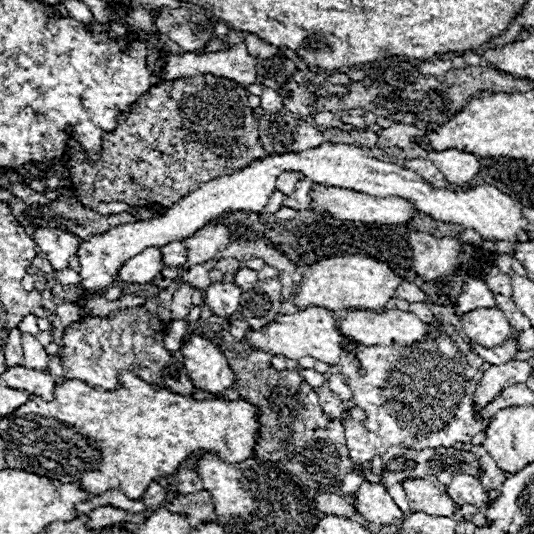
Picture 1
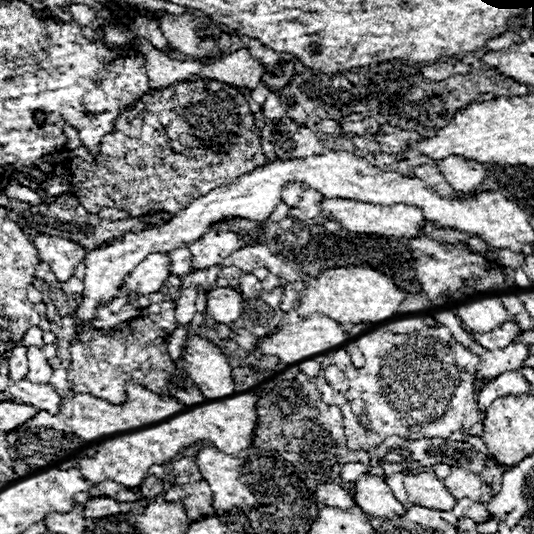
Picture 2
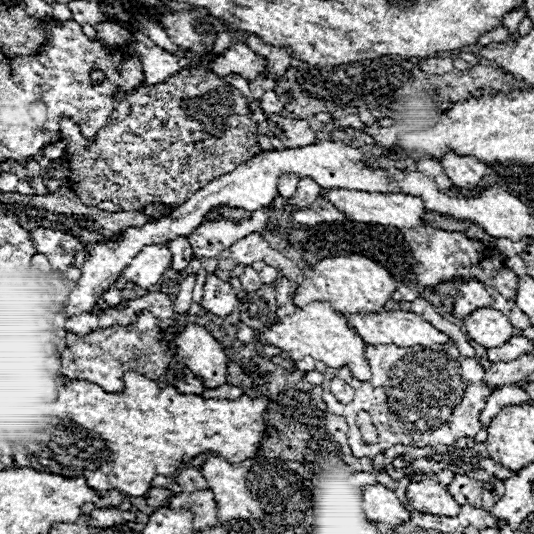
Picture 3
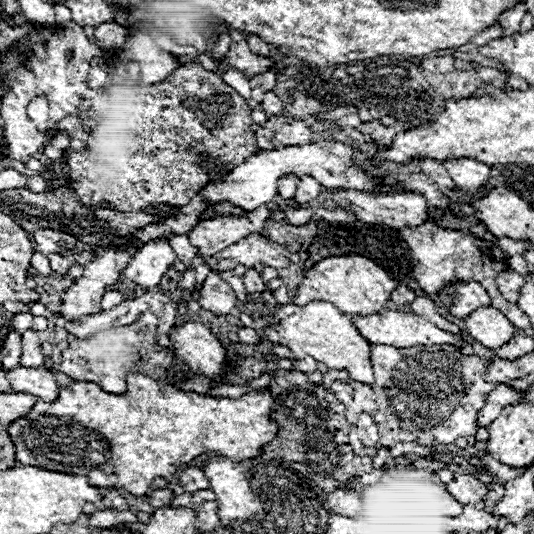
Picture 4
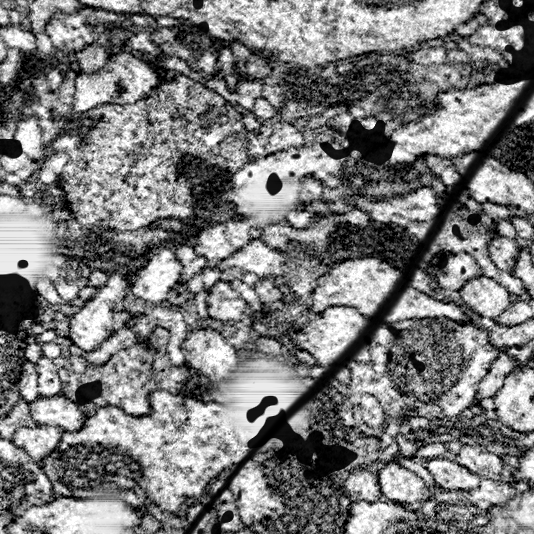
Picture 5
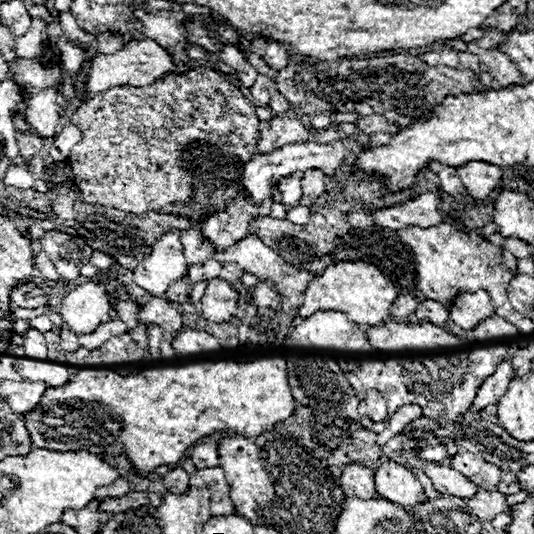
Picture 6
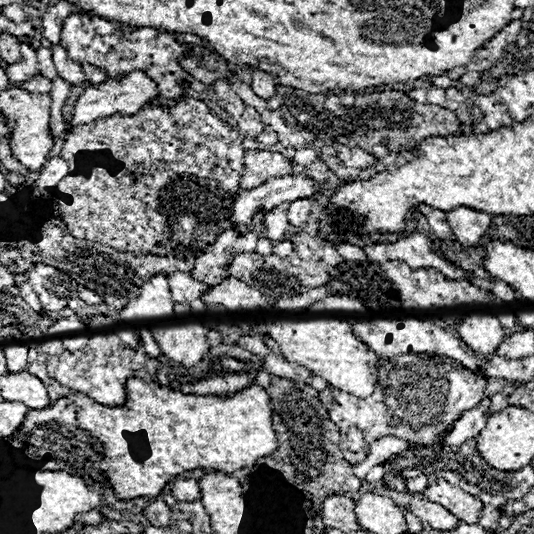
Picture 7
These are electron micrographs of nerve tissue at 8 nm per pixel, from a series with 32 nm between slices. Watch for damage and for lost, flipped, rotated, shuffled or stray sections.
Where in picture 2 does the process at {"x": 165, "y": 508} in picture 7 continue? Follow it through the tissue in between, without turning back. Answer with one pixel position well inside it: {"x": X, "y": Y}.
{"x": 151, "y": 487}

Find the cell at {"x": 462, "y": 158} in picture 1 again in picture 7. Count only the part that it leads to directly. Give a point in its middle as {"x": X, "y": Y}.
{"x": 468, "y": 226}

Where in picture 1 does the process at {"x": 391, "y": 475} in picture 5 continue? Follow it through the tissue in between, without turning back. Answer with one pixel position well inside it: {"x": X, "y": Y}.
{"x": 373, "y": 502}

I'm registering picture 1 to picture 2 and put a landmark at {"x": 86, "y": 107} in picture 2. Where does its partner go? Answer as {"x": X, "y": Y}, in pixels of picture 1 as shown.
{"x": 84, "y": 103}

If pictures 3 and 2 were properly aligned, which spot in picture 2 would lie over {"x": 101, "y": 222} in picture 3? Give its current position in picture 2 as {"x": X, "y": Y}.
{"x": 104, "y": 229}

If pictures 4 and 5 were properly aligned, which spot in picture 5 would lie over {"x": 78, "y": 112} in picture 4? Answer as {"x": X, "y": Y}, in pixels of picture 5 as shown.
{"x": 68, "y": 136}

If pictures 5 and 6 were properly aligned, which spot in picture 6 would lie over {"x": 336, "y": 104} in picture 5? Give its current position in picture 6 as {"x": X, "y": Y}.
{"x": 347, "y": 101}

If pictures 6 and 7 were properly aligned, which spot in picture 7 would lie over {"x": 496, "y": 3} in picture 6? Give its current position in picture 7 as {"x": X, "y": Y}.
{"x": 485, "y": 42}

